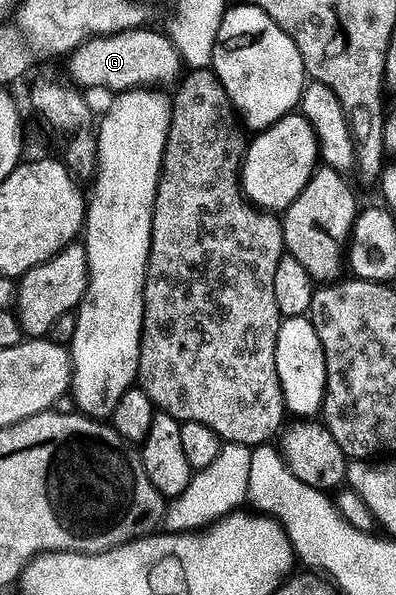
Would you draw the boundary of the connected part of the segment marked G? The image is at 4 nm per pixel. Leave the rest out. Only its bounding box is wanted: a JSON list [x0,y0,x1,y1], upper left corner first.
[69,26,183,94]

